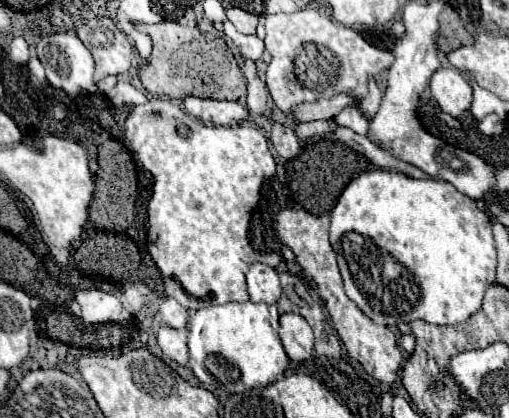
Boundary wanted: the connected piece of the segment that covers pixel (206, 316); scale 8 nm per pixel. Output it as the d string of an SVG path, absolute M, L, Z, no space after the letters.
M226 302L200 308L188 322L190 368L204 386L222 384L236 394L248 388L264 388L284 374L288 356L280 344L277 305Z

